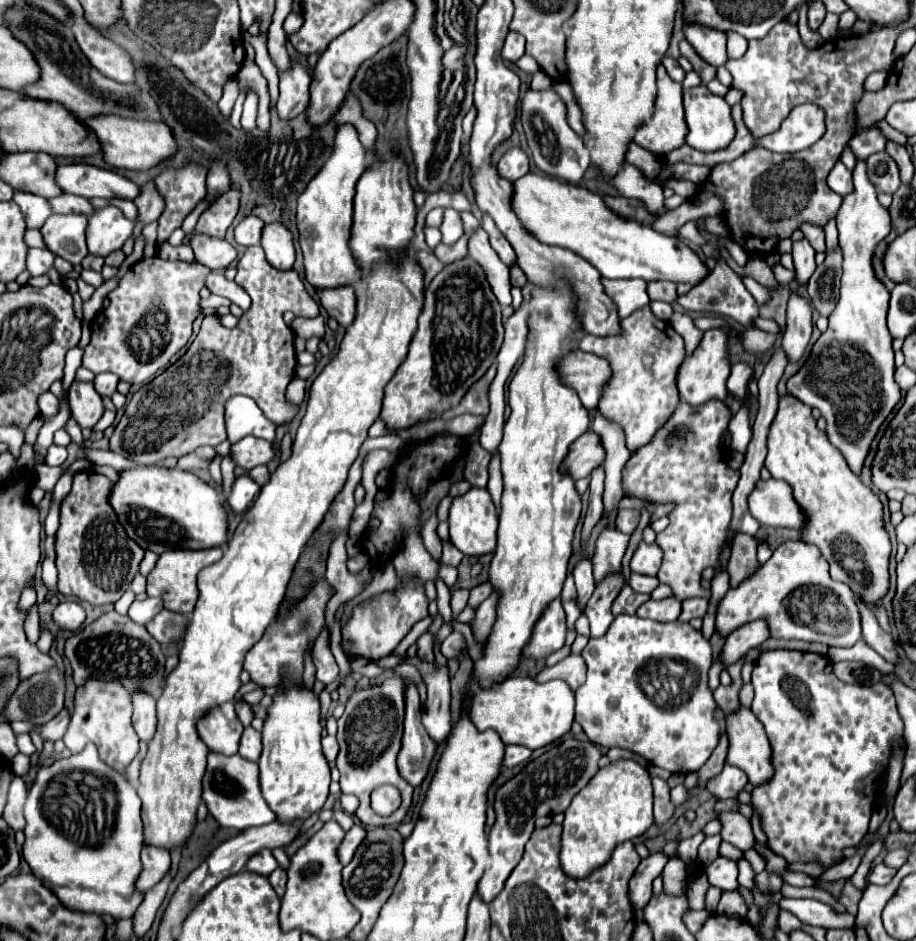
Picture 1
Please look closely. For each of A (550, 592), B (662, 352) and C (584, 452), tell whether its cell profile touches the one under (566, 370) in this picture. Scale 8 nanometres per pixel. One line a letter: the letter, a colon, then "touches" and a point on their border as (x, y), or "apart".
A: touches (565, 384)
B: touches (609, 367)
C: apart

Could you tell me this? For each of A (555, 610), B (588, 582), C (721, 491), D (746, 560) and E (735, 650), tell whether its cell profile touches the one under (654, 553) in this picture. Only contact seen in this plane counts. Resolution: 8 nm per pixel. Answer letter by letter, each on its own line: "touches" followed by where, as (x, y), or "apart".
A: apart
B: apart
C: touches (661, 558)
D: apart
E: apart

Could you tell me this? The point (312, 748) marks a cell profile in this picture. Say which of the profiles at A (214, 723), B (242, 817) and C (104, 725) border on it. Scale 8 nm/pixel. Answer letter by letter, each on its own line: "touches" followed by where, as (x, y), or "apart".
A: apart
B: touches (262, 793)
C: apart

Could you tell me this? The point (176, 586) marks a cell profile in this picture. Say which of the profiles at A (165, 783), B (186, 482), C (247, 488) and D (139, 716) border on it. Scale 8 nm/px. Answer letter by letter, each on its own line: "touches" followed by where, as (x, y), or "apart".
A: touches (197, 579)
B: touches (190, 549)
C: apart
D: apart

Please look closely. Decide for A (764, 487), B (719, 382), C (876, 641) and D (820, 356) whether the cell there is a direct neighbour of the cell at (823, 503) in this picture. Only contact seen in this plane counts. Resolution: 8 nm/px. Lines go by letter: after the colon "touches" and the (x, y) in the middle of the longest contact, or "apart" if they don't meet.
A: touches (796, 501)
B: apart
C: touches (863, 600)
D: touches (841, 453)

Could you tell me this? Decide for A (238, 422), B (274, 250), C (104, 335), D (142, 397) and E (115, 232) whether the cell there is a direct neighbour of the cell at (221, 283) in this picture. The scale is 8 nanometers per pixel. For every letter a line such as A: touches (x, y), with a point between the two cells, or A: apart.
A: apart
B: apart
C: touches (206, 277)
D: touches (246, 294)
E: apart

